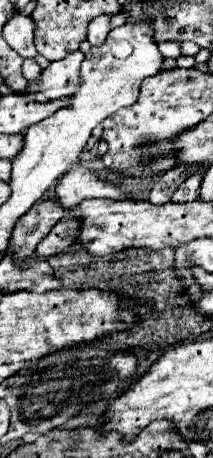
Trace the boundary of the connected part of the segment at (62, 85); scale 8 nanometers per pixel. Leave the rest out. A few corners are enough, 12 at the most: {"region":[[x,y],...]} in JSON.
{"region":[[76,50],[50,62],[22,94],[48,100],[70,96],[78,86],[84,54]]}

